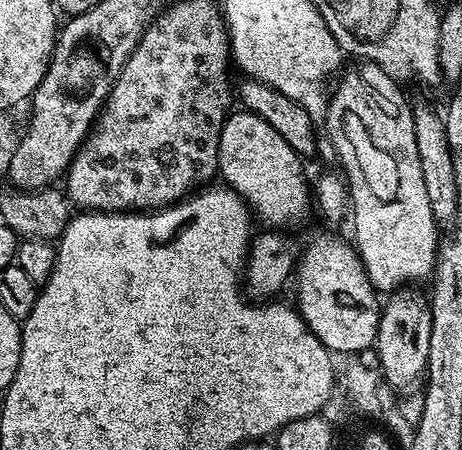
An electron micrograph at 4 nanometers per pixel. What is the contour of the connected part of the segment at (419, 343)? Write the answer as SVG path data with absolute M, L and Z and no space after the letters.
M400 288L383 305L379 319L374 349L377 363L383 378L402 394L409 393L419 387L426 373L429 341L431 339L431 312L429 301L423 298L414 288Z

